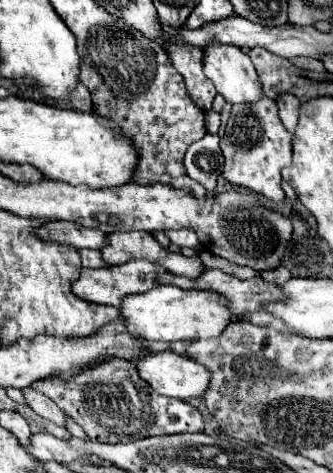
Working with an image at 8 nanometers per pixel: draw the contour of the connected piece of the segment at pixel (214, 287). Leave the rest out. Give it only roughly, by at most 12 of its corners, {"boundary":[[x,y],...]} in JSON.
{"boundary":[[221,270],[199,278],[169,276],[179,288],[221,294],[233,316],[281,300],[281,288],[259,276],[239,280]]}

